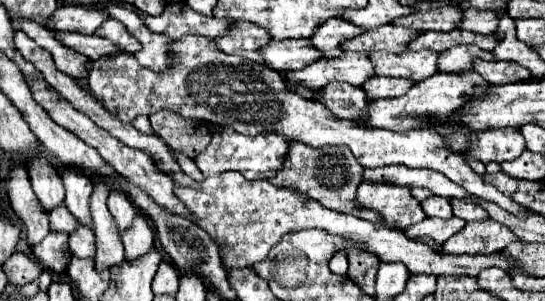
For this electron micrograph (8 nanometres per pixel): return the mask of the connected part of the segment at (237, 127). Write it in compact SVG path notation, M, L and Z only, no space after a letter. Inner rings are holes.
M185 36L175 40L171 56L175 58L175 64L163 74L155 74L139 66L133 54L127 52L115 58L101 58L93 62L93 70L89 74L91 94L123 122L131 122L141 114L149 116L157 110L173 110L183 118L213 122L217 126L233 126L235 132L247 136L275 132L309 146L345 144L365 168L391 164L429 168L441 172L451 182L459 184L469 194L485 202L493 202L511 214L527 214L527 208L515 204L491 184L485 184L483 178L467 166L463 154L455 154L455 150L451 150L451 146L447 146L435 130L411 130L411 134L391 130L363 130L363 126L355 126L355 122L335 118L335 114L331 114L323 102L307 100L289 92L279 78L279 72L255 62L247 62L239 56L223 54L223 50L215 46L215 40L205 36Z

